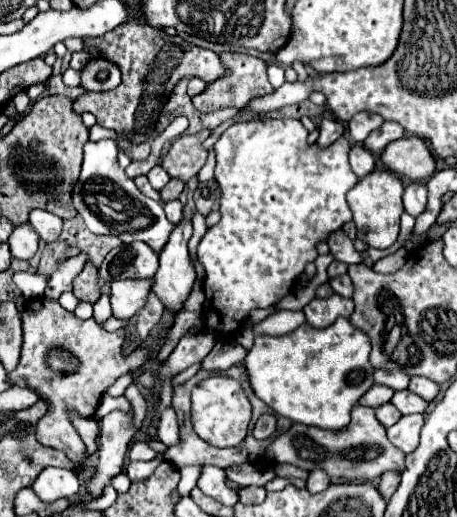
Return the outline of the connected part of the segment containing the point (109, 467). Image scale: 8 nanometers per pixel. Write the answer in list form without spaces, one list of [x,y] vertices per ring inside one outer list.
[[[111,412],[101,420],[101,446],[99,460],[93,468],[93,474],[87,482],[87,494],[91,498],[103,496],[103,488],[123,472],[123,460],[129,448],[129,442],[135,436],[133,414]]]

